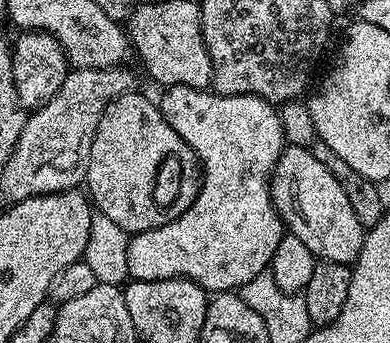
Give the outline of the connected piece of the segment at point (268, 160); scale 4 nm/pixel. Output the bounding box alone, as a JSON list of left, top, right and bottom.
[126,86,286,294]

